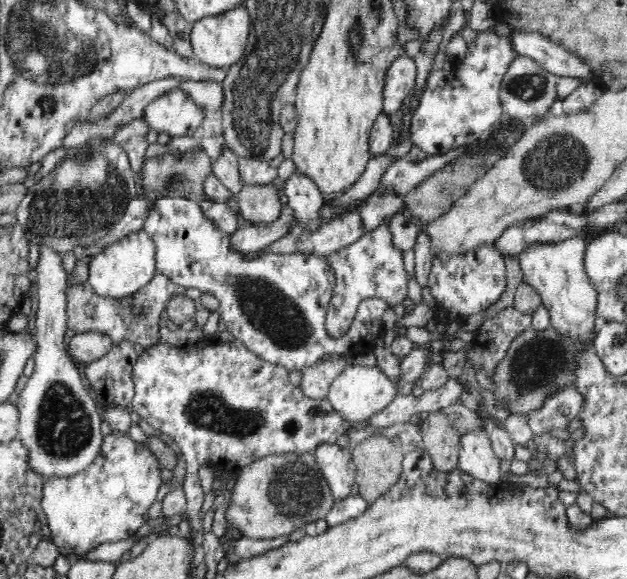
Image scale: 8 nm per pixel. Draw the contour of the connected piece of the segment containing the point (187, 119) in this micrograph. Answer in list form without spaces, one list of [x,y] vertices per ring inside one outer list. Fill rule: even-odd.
[[[175,88],[151,99],[142,111],[149,130],[174,137],[192,136],[200,127],[204,114],[181,88]]]

